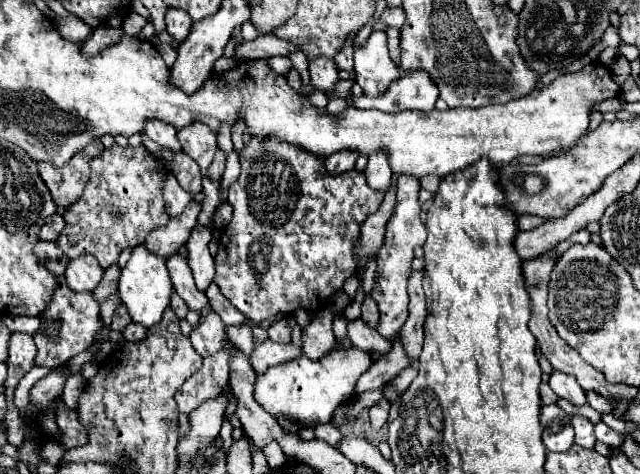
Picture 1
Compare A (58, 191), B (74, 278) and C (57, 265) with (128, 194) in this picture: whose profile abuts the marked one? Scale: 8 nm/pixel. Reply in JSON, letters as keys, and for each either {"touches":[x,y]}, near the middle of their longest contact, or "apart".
{"A":{"touches":[88,178]},"B":{"touches":[90,255]},"C":{"touches":[62,250]}}

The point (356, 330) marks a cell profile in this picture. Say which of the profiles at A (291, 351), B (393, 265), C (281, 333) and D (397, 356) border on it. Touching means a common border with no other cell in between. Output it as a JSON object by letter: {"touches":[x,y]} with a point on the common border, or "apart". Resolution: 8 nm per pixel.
{"A":"apart","B":{"touches":[381,334]},"C":"apart","D":{"touches":[389,351]}}

